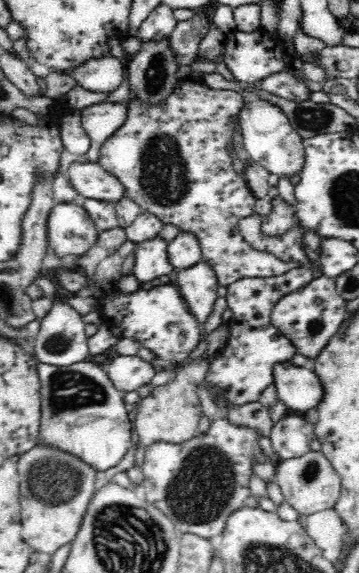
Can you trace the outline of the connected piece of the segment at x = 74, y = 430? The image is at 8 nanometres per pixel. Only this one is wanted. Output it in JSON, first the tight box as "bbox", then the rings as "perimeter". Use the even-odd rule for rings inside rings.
{"bbox":[39,362,131,472],"perimeter":[[[77,362],[71,366],[51,366],[39,363],[40,406],[39,447],[49,447],[73,455],[93,469],[103,472],[116,467],[131,448],[131,408],[124,404],[123,394],[111,383],[109,376],[92,362]]]}

